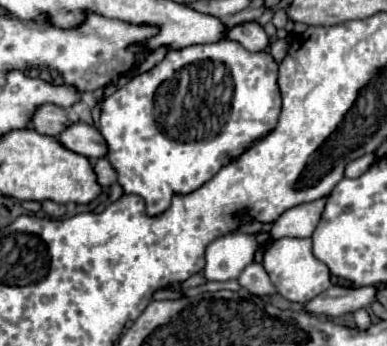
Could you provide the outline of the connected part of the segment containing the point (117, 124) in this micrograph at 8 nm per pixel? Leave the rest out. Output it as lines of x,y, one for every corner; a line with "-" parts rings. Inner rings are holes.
220,40
214,44
170,50
152,70
118,88
102,102
100,134
108,146
106,158
118,172
118,184
126,194
142,196
146,214
154,218
170,208
172,196
192,194
220,168
250,150
272,130
270,120
278,120
280,110
278,64
274,58
266,50
250,52
234,40

